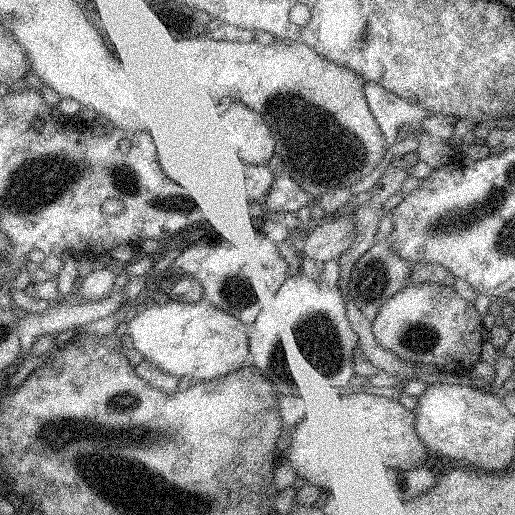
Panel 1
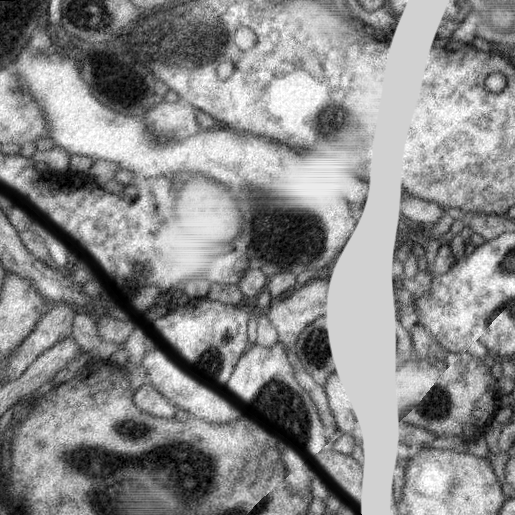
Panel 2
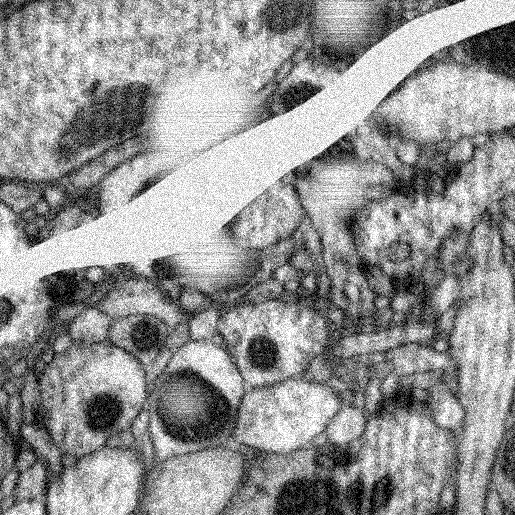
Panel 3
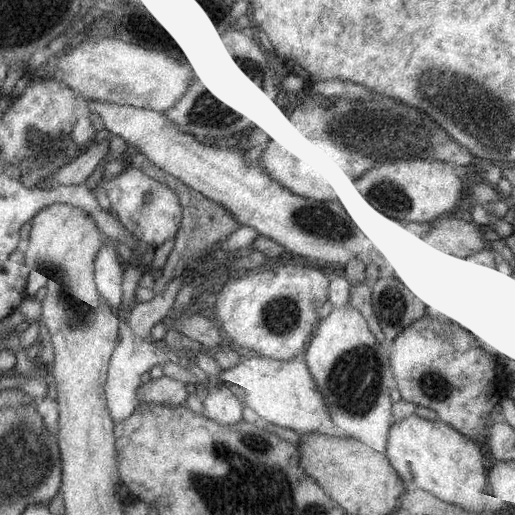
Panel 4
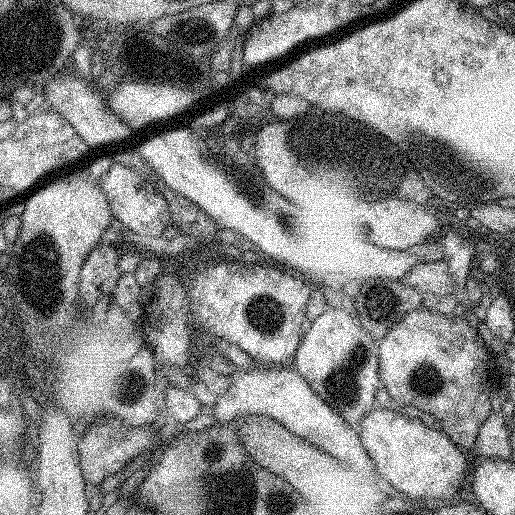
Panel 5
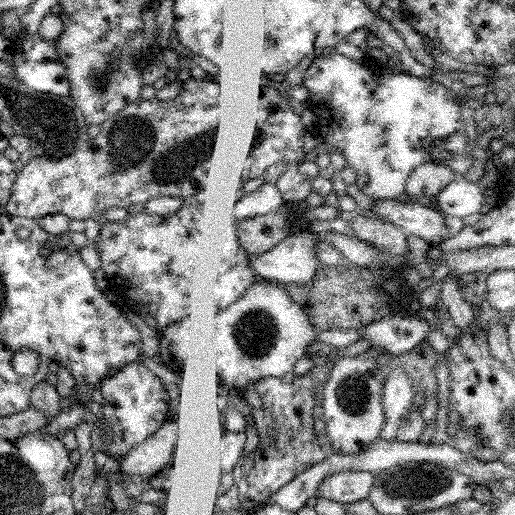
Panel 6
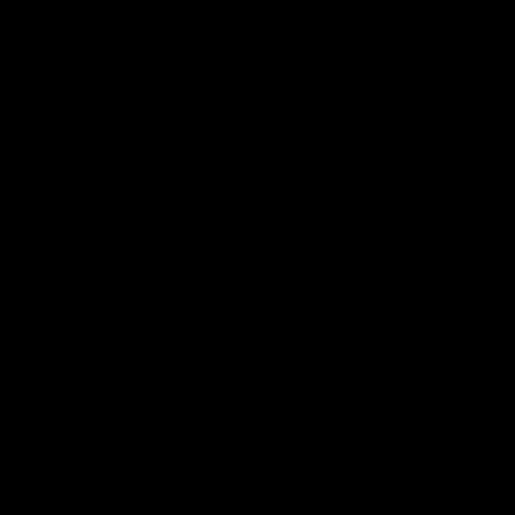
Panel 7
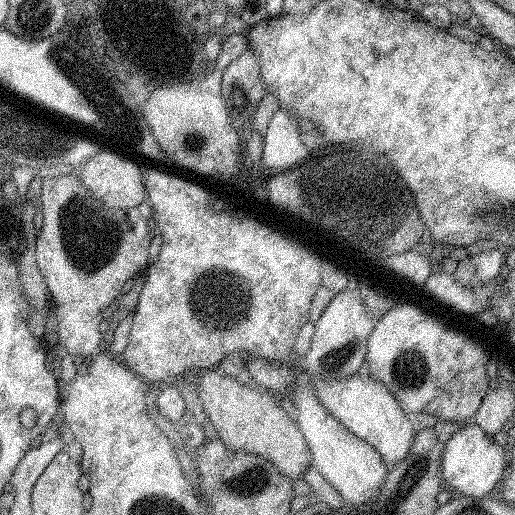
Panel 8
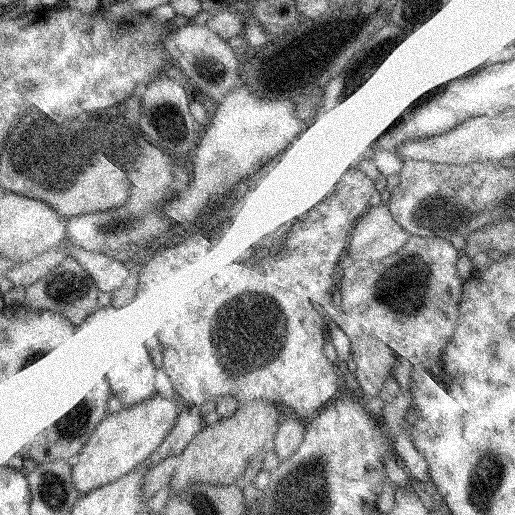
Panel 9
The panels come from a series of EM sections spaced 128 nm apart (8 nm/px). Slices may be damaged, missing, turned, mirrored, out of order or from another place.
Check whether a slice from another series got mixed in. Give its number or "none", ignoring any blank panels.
6

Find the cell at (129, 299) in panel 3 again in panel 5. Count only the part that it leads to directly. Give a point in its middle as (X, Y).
(431, 278)

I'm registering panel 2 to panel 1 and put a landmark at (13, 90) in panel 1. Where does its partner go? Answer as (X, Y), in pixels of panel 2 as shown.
(4, 145)

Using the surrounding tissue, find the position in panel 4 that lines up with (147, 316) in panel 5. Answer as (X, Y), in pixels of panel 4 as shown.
(160, 325)

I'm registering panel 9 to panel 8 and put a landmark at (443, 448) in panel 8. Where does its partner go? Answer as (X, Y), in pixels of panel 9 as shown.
(30, 490)

